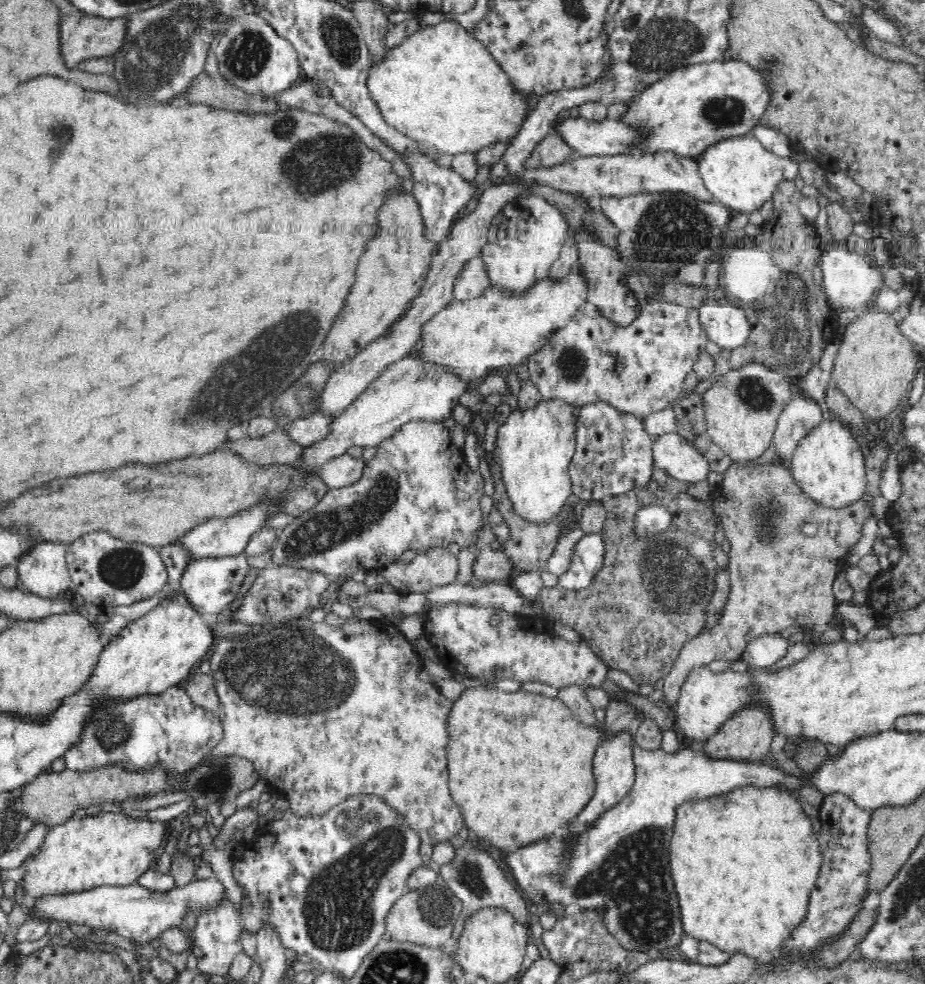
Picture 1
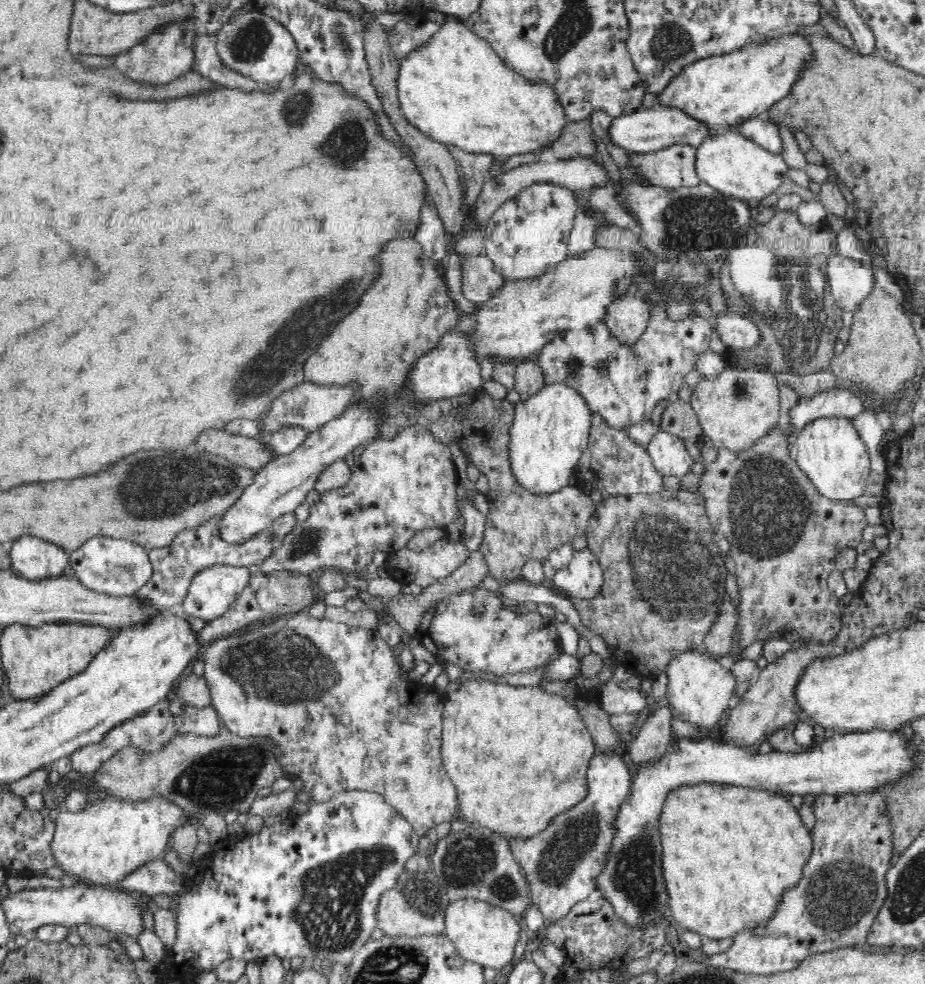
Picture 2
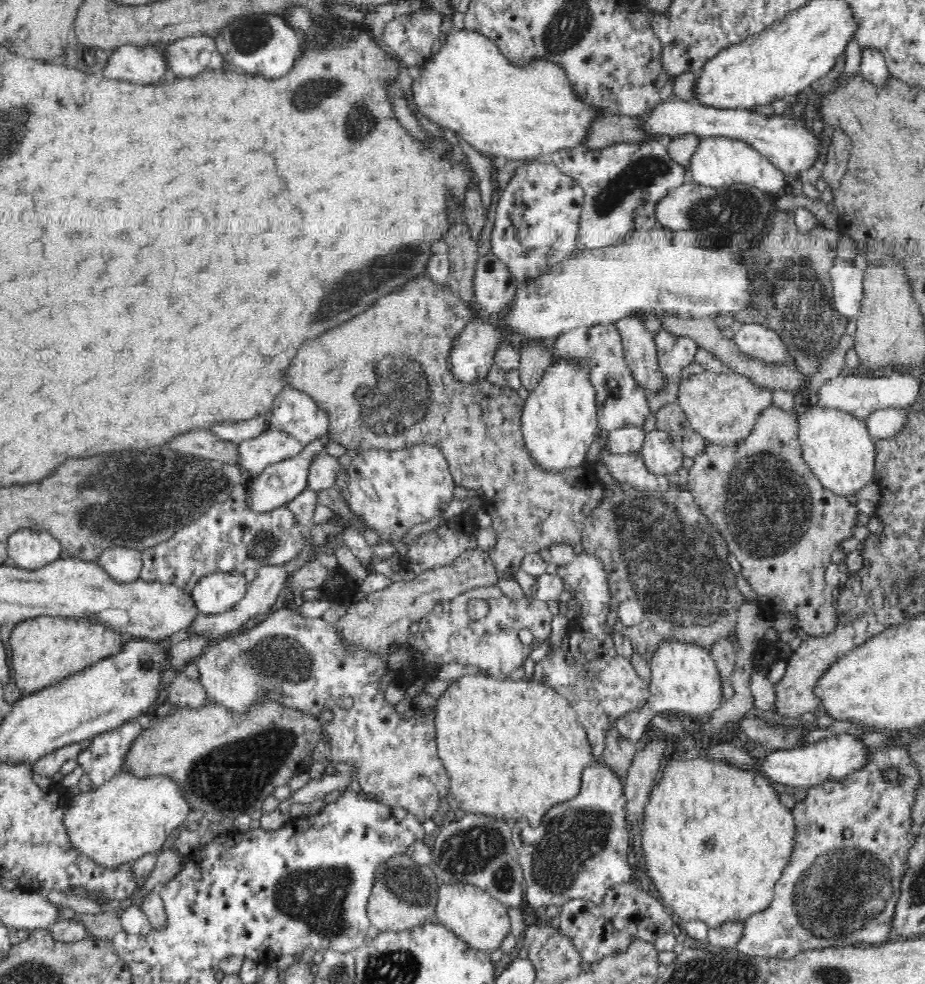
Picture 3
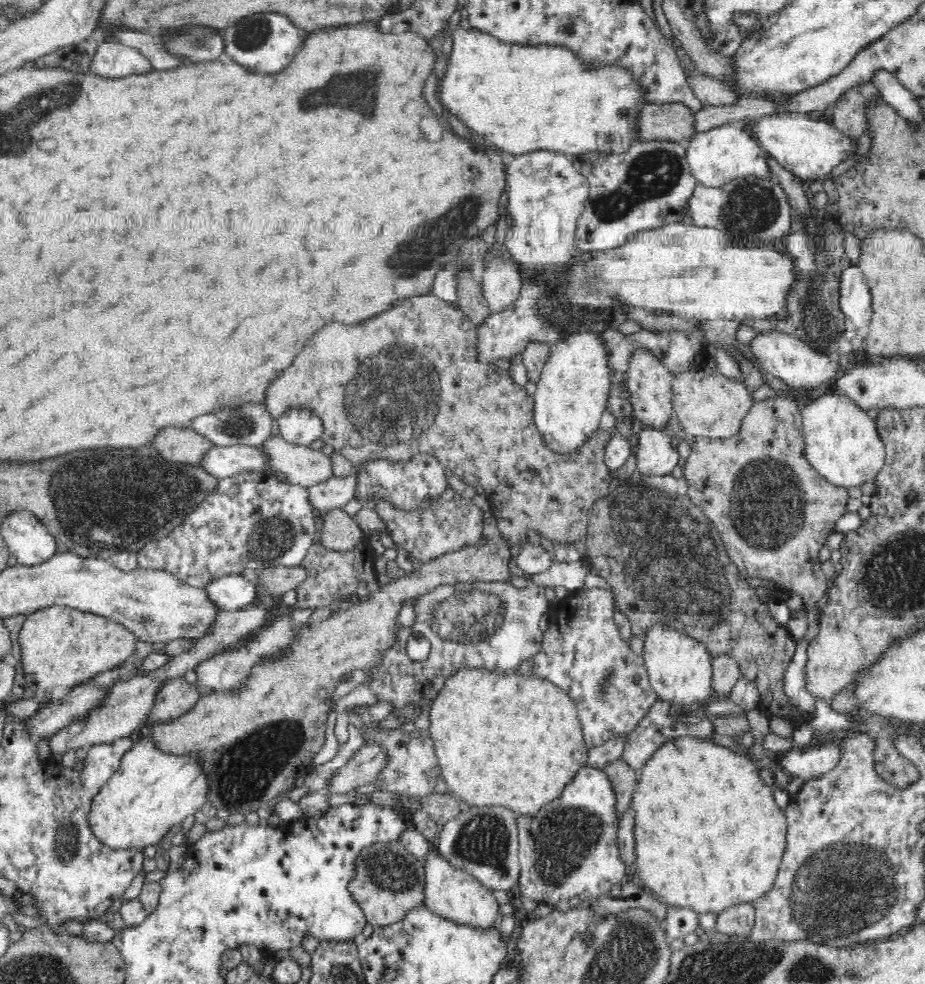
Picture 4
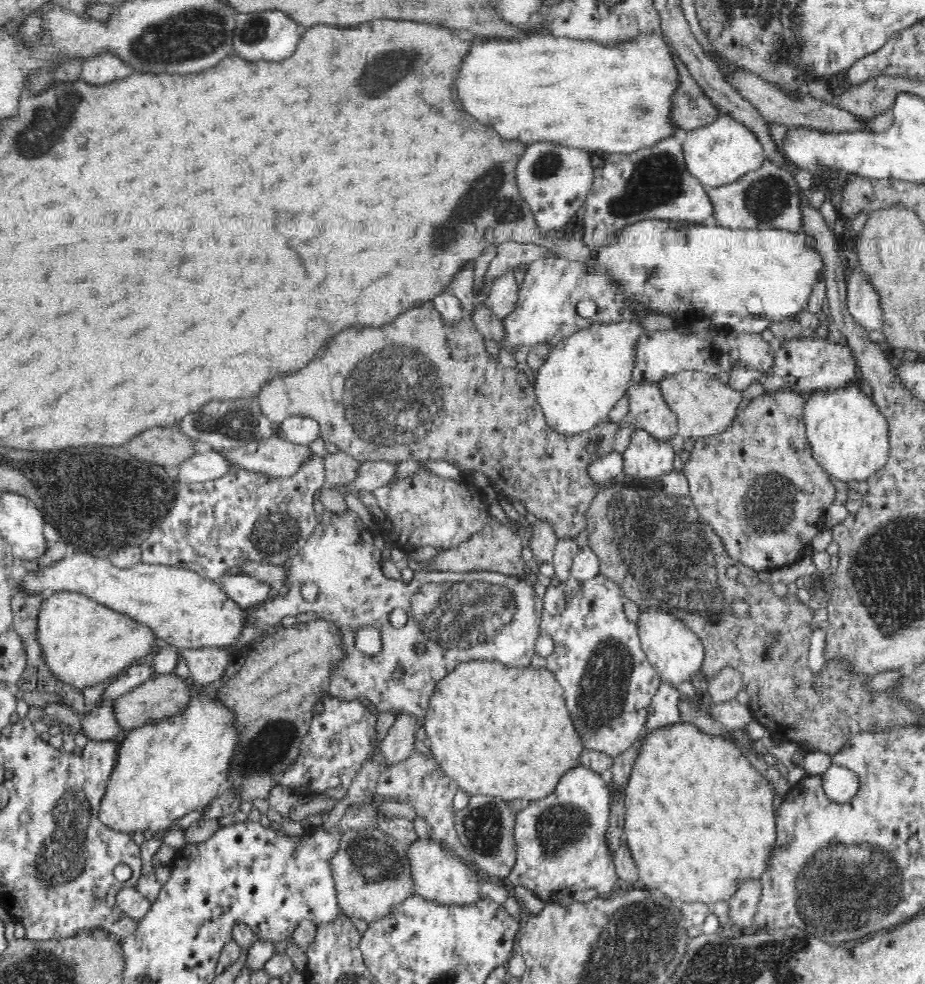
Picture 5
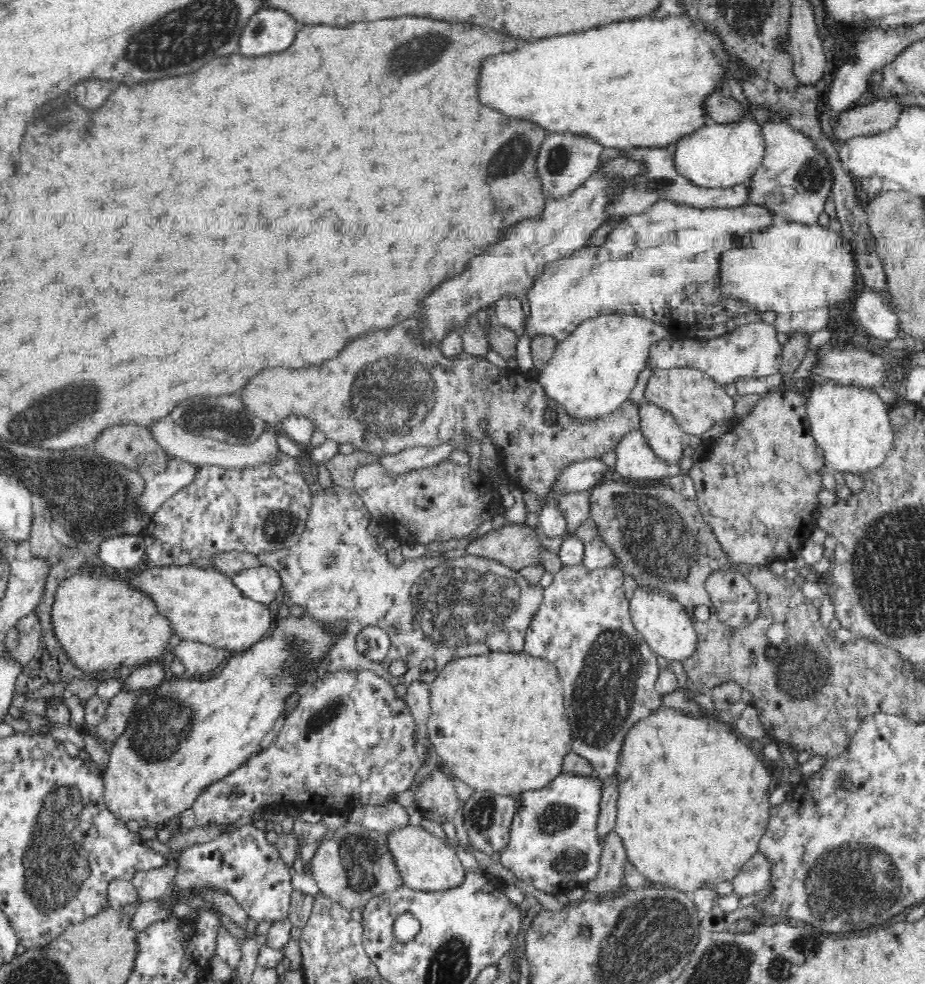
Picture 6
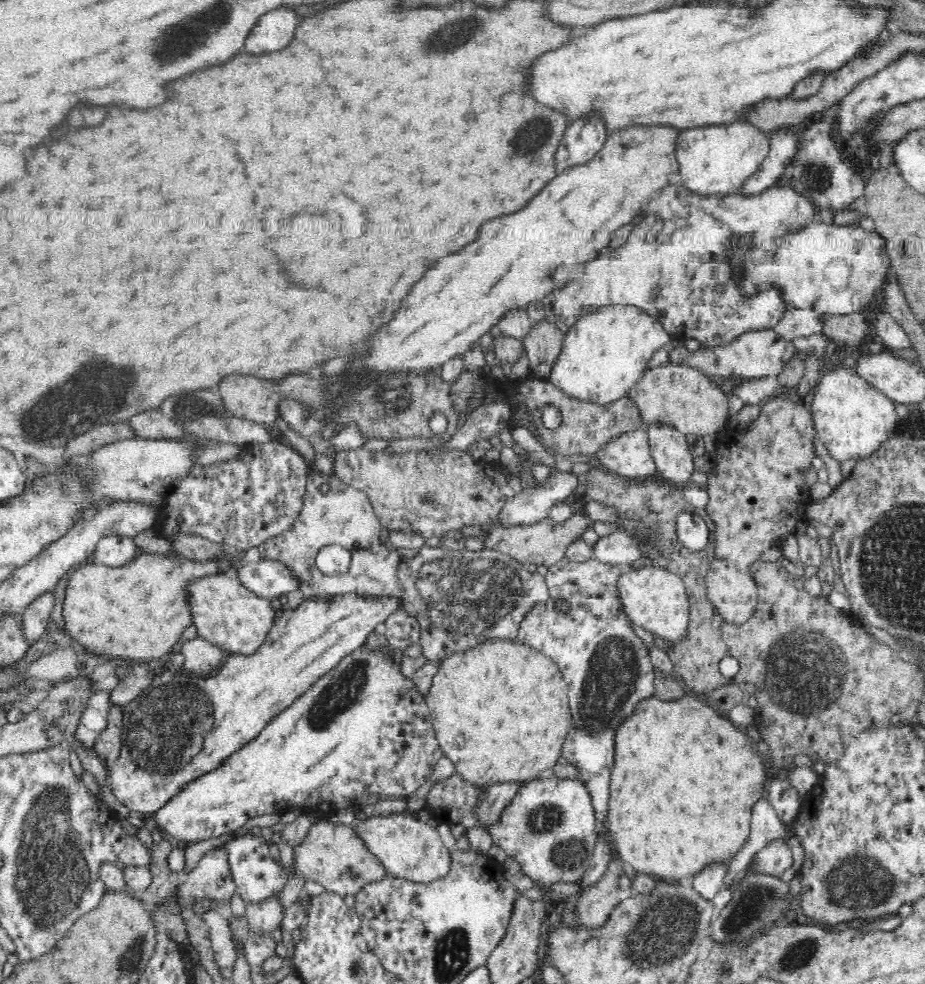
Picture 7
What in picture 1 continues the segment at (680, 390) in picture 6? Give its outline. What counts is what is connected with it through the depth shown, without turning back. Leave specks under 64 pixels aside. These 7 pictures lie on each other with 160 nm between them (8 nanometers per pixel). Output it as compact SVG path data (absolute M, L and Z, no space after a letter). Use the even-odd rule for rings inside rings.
M745 363L735 370L718 373L718 380L701 396L708 436L731 459L740 462L755 460L770 447L781 410L795 396L791 392L790 378L778 374L776 370L770 370L770 367L762 366L761 363Z

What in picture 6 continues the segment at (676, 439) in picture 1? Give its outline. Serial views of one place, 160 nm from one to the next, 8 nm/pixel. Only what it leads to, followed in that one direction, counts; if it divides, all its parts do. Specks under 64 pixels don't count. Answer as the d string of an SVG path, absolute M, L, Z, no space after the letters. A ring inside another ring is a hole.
M634 429L628 434L625 434L620 442L615 444L614 454L616 454L614 474L620 474L620 477L635 478L635 479L668 479L676 476L689 476L688 470L681 470L678 466L666 466L652 452L646 437L641 430Z

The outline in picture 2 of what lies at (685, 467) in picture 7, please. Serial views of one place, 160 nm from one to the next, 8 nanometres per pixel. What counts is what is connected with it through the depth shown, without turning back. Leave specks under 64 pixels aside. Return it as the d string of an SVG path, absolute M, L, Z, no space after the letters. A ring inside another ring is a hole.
M628 296L614 300L606 310L604 323L622 347L636 347L647 332L648 307L645 302Z

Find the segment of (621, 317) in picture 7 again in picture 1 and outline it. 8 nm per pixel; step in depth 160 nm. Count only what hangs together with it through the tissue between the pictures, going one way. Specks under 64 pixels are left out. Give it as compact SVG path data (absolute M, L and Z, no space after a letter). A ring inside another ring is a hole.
M542 399L533 407L512 410L496 430L502 473L514 509L528 521L540 523L555 515L571 495L570 462L576 452L580 406L566 399Z

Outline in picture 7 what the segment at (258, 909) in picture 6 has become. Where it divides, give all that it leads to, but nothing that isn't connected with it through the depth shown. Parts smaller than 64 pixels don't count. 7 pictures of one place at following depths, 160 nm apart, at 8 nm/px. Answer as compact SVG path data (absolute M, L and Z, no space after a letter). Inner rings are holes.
M246 833L235 837L226 843L230 853L230 871L237 886L236 894L240 895L244 902L263 901L274 893L280 893L288 877L279 863L270 857L268 851L269 843L262 836Z

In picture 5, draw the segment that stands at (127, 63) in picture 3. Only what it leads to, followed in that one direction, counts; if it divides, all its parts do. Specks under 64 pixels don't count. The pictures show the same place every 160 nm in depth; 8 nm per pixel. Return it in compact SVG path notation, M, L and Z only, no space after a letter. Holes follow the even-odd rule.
M100 54L90 60L94 62L84 62L80 72L80 78L90 86L104 86L118 78L126 78L130 76L130 72L134 72L129 66L122 66L123 62L116 60L111 54Z

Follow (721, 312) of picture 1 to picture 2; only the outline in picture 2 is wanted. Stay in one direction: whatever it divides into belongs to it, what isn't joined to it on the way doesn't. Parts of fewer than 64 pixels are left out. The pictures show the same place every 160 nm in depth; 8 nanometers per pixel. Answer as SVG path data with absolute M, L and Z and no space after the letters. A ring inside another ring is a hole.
M722 312L716 316L713 329L719 334L726 348L738 352L754 350L762 342L760 328L738 312Z

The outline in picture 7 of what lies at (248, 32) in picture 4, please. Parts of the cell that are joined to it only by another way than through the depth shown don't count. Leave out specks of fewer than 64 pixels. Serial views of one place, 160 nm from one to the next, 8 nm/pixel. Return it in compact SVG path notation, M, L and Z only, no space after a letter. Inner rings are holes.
M278 8L274 12L264 14L258 20L258 26L252 30L250 38L246 38L246 48L252 54L282 50L294 38L294 30L298 26L295 9Z

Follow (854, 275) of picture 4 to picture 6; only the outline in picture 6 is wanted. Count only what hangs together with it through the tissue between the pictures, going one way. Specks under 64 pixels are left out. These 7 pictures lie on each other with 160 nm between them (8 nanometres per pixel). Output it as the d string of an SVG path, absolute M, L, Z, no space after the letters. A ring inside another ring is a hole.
M862 288L856 296L854 310L860 326L866 329L869 337L889 342L900 335L900 318L887 301L872 288Z

